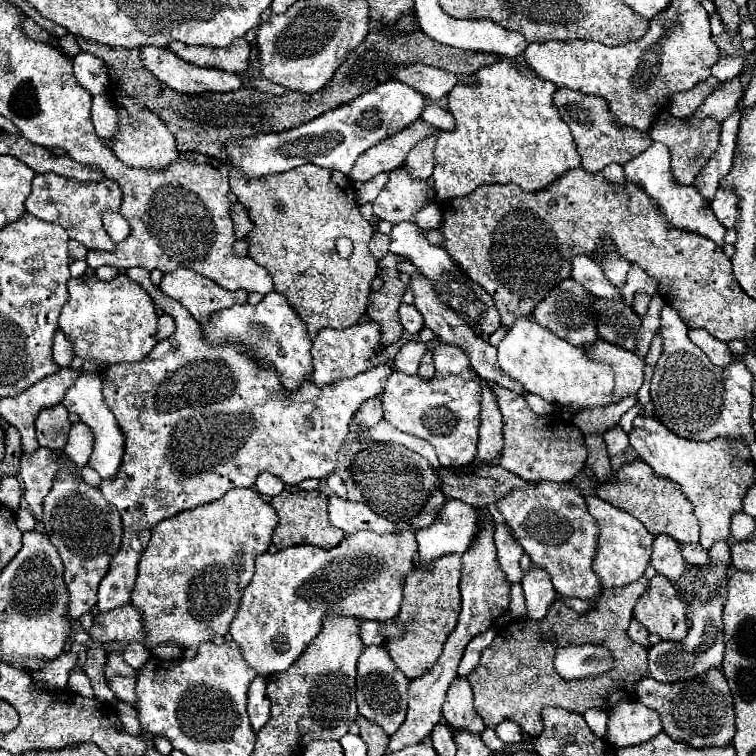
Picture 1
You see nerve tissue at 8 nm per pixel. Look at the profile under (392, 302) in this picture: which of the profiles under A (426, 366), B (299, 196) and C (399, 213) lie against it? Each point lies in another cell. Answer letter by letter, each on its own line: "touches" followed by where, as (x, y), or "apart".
A: apart
B: touches (366, 302)
C: apart

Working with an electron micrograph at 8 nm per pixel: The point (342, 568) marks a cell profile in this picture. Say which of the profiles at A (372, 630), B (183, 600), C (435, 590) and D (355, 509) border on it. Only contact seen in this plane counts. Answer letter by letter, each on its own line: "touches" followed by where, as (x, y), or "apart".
A: touches (373, 620)
B: touches (243, 591)
C: touches (403, 588)
D: touches (377, 533)

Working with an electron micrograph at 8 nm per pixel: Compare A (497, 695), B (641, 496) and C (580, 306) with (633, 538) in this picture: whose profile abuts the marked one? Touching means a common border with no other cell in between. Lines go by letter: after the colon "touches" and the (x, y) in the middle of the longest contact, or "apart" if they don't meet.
A: touches (623, 584)
B: touches (626, 512)
C: apart

